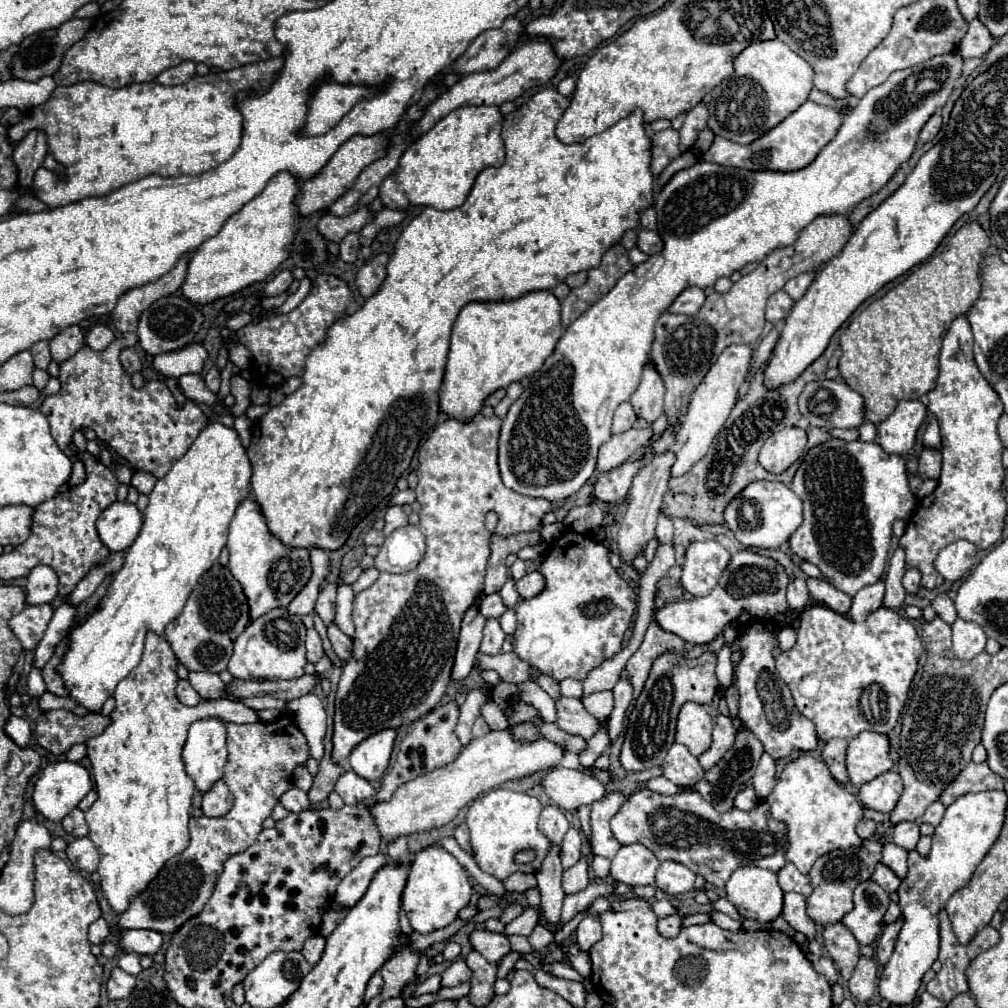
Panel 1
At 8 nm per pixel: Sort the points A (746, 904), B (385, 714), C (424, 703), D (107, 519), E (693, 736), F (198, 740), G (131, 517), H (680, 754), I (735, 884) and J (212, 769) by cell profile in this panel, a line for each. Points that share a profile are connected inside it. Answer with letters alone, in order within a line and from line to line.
A I
B C
D G
E
F J
H

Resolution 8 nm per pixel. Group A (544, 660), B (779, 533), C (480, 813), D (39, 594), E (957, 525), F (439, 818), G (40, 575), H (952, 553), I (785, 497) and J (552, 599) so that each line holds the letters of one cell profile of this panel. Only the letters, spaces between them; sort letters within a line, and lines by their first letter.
A J
B I
C
D G
E
F
H

